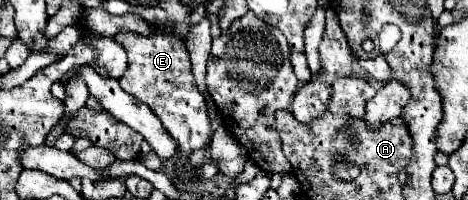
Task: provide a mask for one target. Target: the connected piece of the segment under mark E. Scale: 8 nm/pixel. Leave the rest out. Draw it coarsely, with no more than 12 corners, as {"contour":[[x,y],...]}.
{"contour":[[120,31],[122,89],[146,103],[178,145],[172,183],[212,141],[186,45]]}

